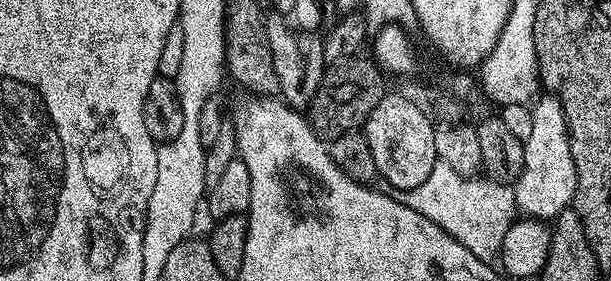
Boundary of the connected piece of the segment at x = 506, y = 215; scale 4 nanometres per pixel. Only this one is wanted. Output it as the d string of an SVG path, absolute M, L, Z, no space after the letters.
M436 161L433 172L417 188L402 190L390 188L393 200L413 208L413 212L421 212L433 224L437 224L446 234L453 236L473 256L482 262L491 262L503 248L505 232L517 221L517 207L515 205L515 191L506 182L492 182L486 176L462 178L447 162Z

